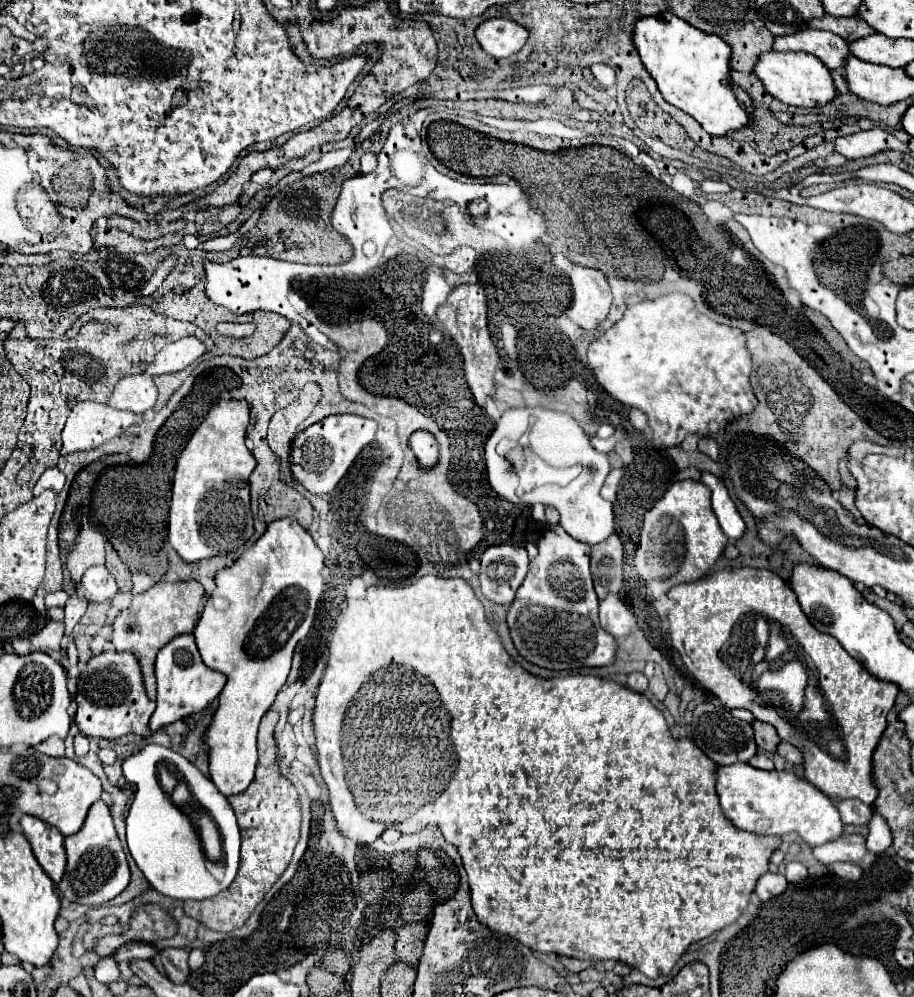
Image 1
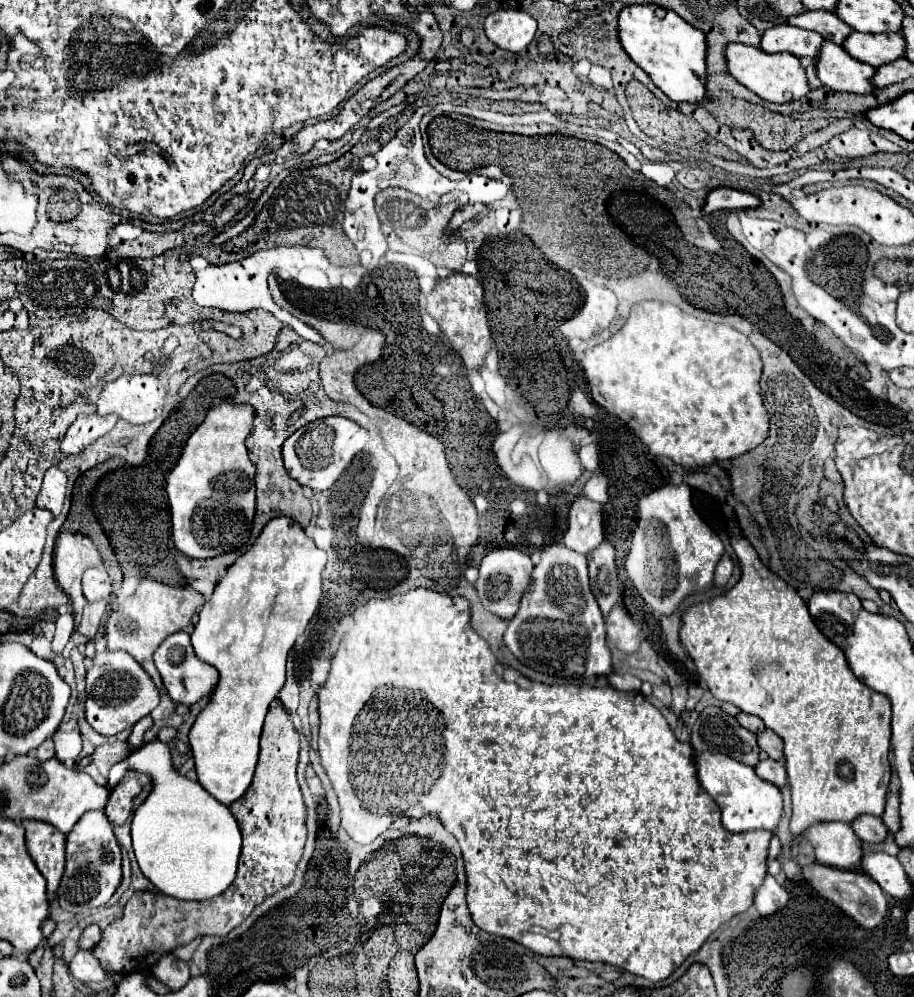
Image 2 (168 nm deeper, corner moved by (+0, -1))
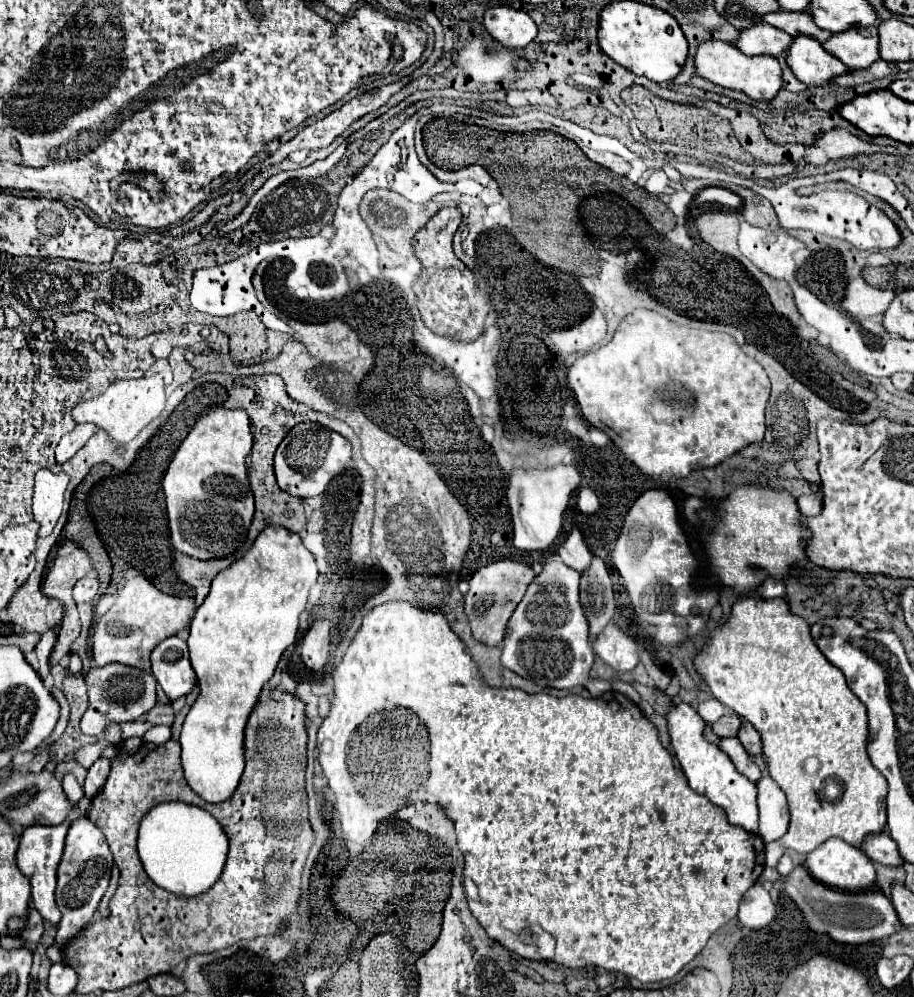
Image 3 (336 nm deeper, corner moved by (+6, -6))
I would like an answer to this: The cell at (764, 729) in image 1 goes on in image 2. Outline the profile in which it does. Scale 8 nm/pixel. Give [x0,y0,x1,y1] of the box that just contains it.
[737,713,765,735]

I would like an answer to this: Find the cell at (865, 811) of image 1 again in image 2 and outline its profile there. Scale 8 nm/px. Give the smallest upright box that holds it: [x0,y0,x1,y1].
[851,815,887,841]

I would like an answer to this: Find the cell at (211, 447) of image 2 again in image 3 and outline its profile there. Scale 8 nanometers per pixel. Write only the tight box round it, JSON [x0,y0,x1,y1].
[163,406,253,560]

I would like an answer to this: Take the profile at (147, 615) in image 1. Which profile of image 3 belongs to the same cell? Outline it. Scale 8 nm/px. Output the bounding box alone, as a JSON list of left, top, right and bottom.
[93,566,197,672]

